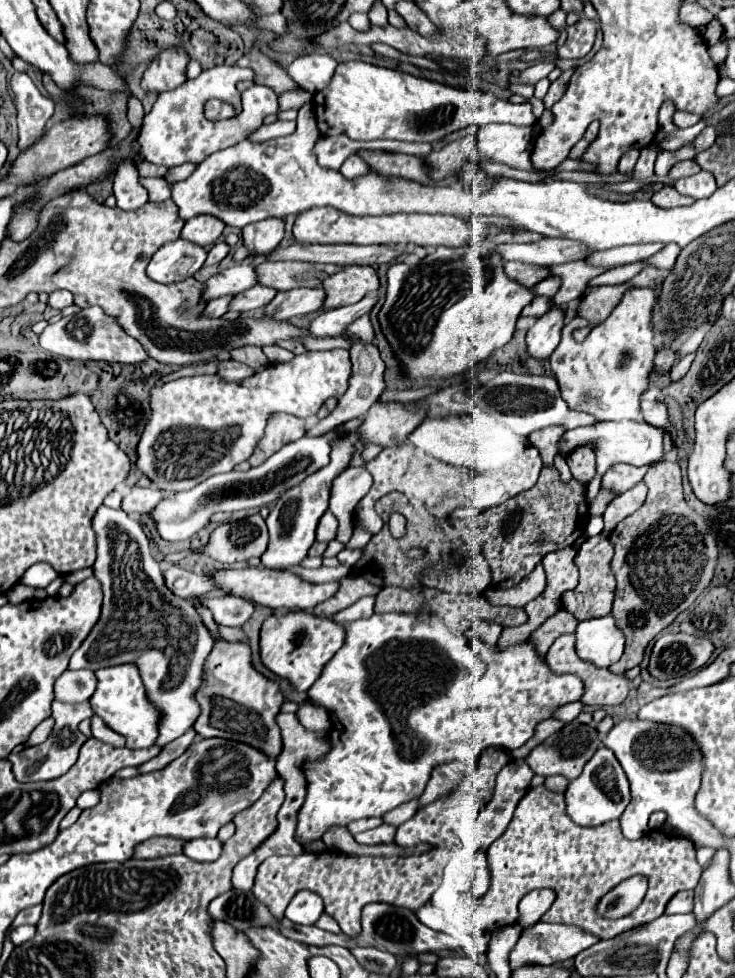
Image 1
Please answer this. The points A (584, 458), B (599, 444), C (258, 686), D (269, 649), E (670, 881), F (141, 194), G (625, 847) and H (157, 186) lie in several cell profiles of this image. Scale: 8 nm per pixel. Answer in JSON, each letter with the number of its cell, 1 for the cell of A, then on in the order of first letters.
{"A":1,"B":2,"C":3,"D":4,"E":5,"F":6,"G":5,"H":7}

